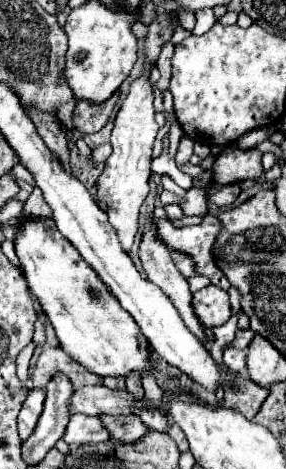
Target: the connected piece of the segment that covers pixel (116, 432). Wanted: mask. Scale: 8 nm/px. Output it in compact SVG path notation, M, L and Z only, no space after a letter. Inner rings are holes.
M137 414L129 416L101 416L103 426L111 432L111 438L117 442L139 442L151 430L143 426Z

